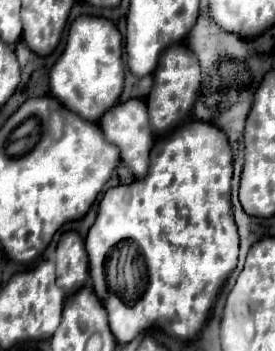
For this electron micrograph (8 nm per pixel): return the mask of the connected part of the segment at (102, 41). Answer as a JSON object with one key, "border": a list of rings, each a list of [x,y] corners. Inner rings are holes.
{"border":[[[79,16],[69,30],[65,52],[51,68],[51,96],[67,110],[89,122],[99,122],[101,114],[115,106],[123,92],[123,40],[113,22],[95,16]]]}

